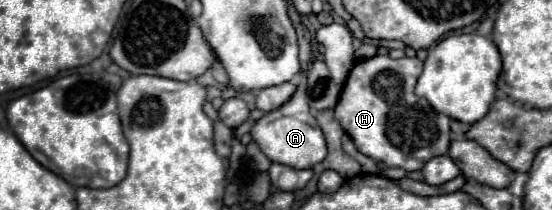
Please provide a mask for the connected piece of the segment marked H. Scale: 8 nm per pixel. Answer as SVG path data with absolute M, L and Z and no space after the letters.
M374 56L368 60L358 60L354 68L348 74L348 80L344 84L344 90L340 94L340 100L334 108L336 120L342 124L344 132L352 138L358 152L364 156L380 162L388 168L404 168L404 170L420 170L430 158L448 154L450 148L450 118L446 114L436 112L428 100L418 98L414 94L416 80L422 72L422 62L418 58L390 58L390 56Z

